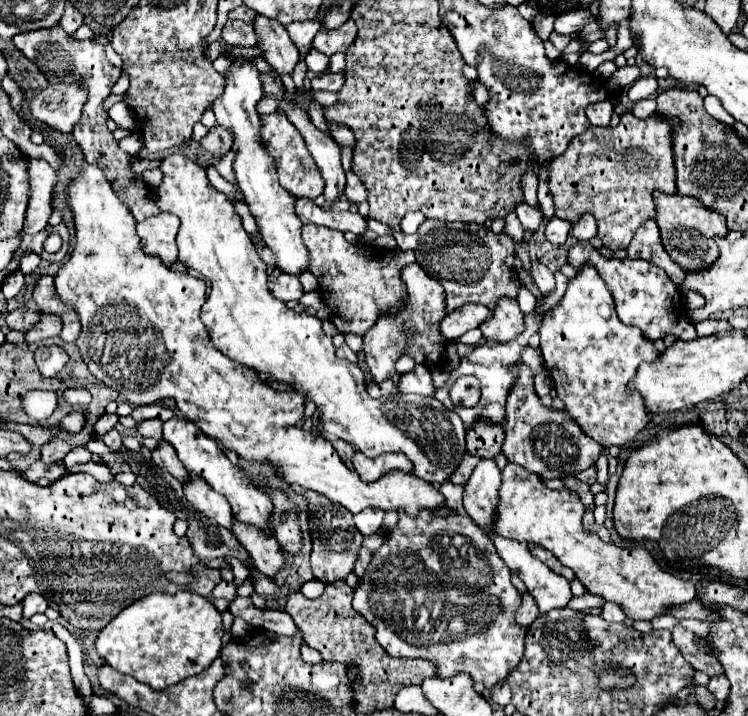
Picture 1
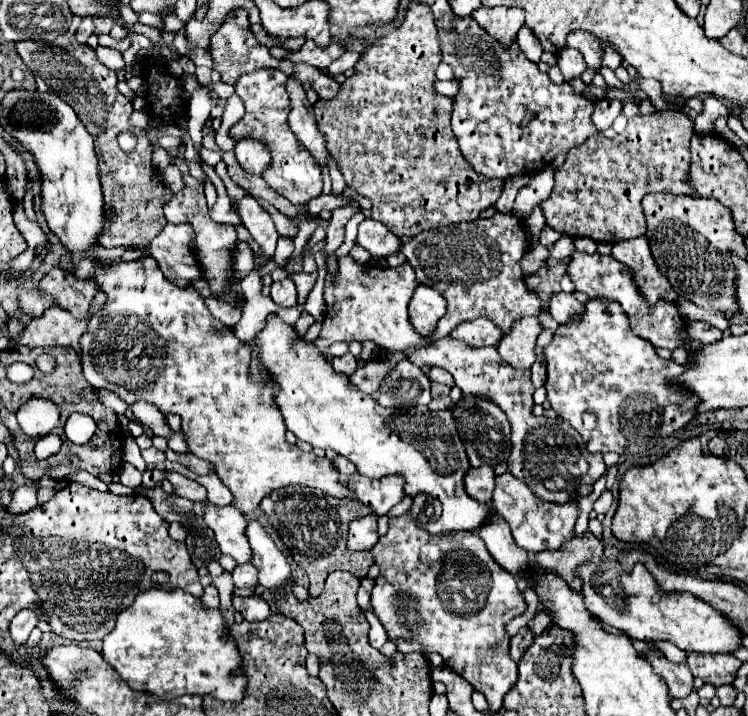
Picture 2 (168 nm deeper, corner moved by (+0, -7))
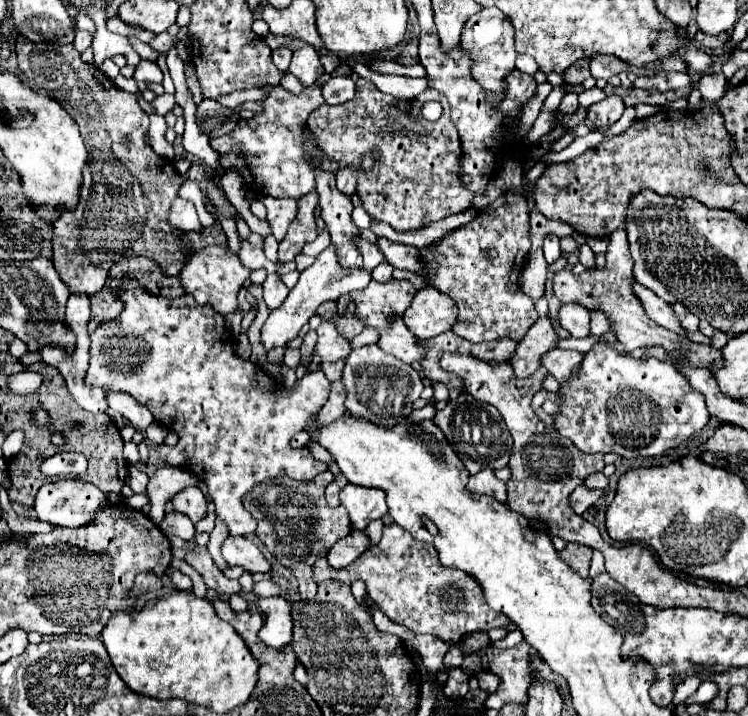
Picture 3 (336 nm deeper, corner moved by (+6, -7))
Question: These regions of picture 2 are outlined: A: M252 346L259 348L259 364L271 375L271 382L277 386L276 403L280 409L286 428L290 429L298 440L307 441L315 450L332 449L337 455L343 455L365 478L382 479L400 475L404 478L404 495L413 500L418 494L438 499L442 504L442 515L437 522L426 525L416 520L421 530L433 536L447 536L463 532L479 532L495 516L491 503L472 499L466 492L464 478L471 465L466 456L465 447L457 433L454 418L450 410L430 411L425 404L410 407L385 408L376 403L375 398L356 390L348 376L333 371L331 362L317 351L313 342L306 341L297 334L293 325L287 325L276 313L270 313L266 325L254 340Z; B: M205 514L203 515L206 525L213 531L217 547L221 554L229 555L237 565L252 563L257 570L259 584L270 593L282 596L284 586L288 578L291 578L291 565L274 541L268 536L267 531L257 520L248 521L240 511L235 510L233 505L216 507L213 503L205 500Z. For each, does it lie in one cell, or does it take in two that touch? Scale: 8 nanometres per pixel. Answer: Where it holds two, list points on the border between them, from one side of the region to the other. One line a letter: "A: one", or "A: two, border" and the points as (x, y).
A: one
B: two, border (249, 521), (246, 526), (246, 536), (251, 548), (251, 561)

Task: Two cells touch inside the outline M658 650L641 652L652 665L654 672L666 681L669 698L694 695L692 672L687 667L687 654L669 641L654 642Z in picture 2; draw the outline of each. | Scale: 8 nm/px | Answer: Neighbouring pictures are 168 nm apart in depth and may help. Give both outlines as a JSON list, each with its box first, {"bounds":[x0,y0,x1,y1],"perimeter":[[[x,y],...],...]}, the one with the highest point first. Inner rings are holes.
[{"bounds":[654,641,687,664],"perimeter":[[[656,641],[654,644],[671,663],[687,664],[687,654],[685,651],[678,649],[673,643],[669,641]]]},{"bounds":[641,650,694,698],"perimeter":[[[660,650],[641,652],[641,656],[652,665],[654,672],[666,681],[669,698],[684,698],[694,695],[692,672],[687,664],[674,664]]]}]

